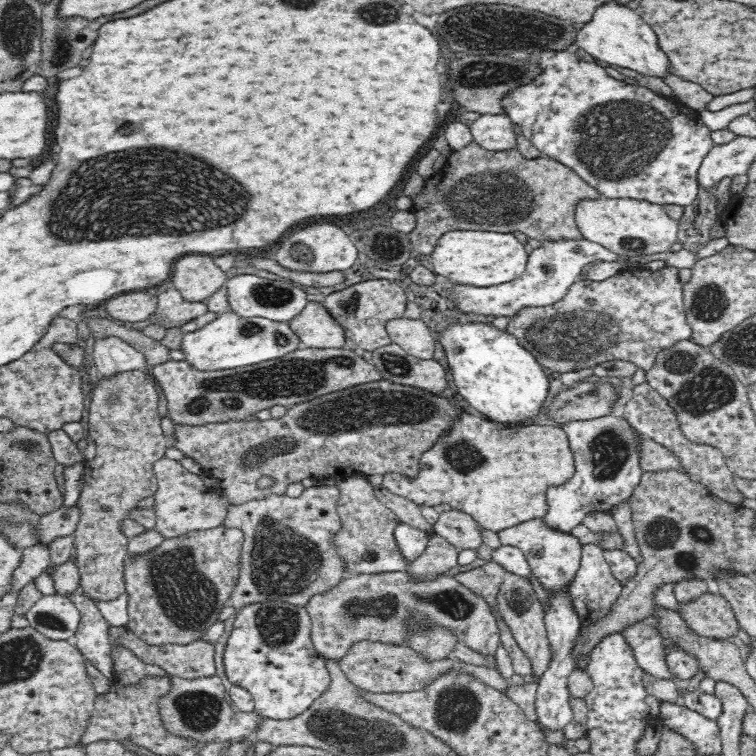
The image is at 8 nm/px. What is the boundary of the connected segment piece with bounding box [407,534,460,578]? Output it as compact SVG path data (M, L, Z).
M432 534L429 537L426 552L411 563L412 566L407 572L416 575L427 575L427 578L432 578L434 574L443 574L447 570L458 566L459 551L445 538Z

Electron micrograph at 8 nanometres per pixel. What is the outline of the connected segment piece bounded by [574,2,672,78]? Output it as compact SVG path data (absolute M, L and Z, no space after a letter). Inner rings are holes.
M608 2L602 8L596 9L592 20L585 23L579 30L579 33L576 34L576 42L574 44L577 47L583 48L588 54L594 56L594 58L598 58L602 62L608 62L610 66L628 68L644 75L644 77L664 78L664 76L672 73L671 60L663 51L662 46L659 46L655 30L647 22L644 22L643 18L640 18L640 15L636 13L633 6L617 6L614 2Z

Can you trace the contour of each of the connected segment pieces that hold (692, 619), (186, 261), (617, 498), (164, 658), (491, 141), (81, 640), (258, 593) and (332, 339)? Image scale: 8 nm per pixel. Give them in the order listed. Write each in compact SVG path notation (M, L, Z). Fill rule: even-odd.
M704 593L689 603L679 603L679 613L700 636L724 640L741 626L731 604L720 594Z
M188 256L176 262L172 286L190 302L204 302L226 284L226 273L214 264L213 256Z
M618 413L594 419L573 420L573 422L565 423L562 428L570 439L572 451L576 454L575 473L567 485L558 486L557 489L551 489L551 492L548 493L549 509L542 521L544 521L545 528L552 529L552 532L568 534L575 526L583 522L584 516L590 513L596 511L611 513L618 502L628 500L640 485L644 474L640 465L640 458L644 450L644 435L640 435L640 432L628 423L624 415Z
M126 626L111 627L111 636L117 638L122 646L129 648L142 662L146 664L156 664L174 676L192 680L195 678L214 676L214 674L216 674L216 666L214 665L214 643L212 642L204 642L200 639L184 646L176 644L152 646L138 638L138 636Z
M480 115L469 127L476 144L489 151L500 152L517 148L512 119L504 115Z
M81 590L68 597L78 607L81 614L81 623L72 642L85 658L111 680L112 657L109 656L109 624L102 617L92 599L83 594Z
M336 484L305 488L298 498L270 495L266 500L252 500L241 505L232 505L228 509L224 526L239 527L244 533L244 544L240 556L240 578L232 591L230 603L241 609L257 602L285 602L294 606L305 606L314 594L320 594L334 588L343 580L347 572L348 560L340 555L336 536L343 532L343 522L337 506L340 490Z
M308 301L288 325L300 339L301 348L345 348L344 329L321 303Z

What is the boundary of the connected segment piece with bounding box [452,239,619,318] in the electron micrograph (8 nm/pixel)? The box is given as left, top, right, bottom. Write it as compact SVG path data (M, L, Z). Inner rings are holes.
M544 241L530 252L526 270L516 279L503 282L502 285L474 287L460 283L452 288L452 300L456 310L464 314L482 314L482 316L508 316L528 308L540 308L555 305L562 300L567 290L580 278L580 272L590 262L616 262L618 254L604 248L597 242L582 241Z

